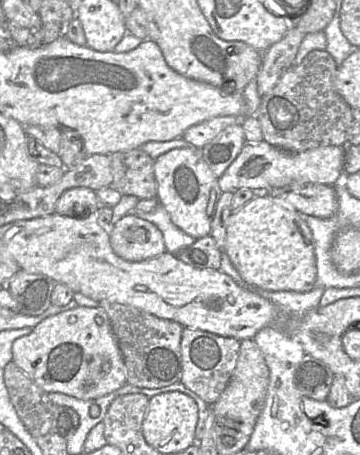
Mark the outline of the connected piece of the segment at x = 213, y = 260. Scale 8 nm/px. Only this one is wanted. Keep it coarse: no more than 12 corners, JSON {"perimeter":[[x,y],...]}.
{"perimeter":[[211,236],[174,256],[197,269],[219,270],[221,253]]}

